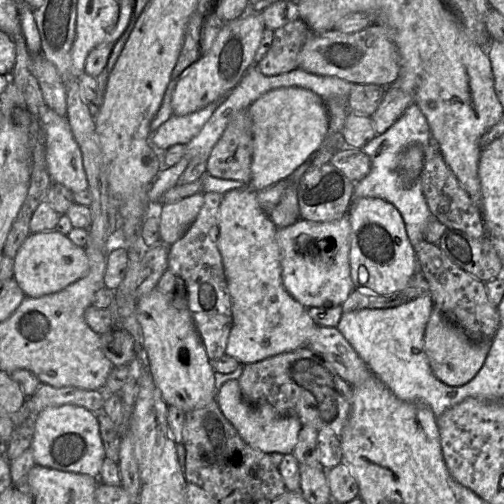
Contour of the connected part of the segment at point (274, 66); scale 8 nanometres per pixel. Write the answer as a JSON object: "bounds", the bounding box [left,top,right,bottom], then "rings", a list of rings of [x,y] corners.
{"bounds":[257,17,313,76],"rings":[[[299,17],[274,30],[272,44],[257,62],[257,68],[266,76],[278,75],[299,67],[299,55],[313,31]]]}

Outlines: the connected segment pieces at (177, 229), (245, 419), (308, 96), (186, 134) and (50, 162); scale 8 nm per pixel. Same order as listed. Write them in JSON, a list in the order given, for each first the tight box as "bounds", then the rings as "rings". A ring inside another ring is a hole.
[{"bounds":[160,193,204,245],"rings":[[[196,193],[174,203],[164,203],[160,214],[160,240],[173,245],[197,218],[204,204],[204,193]]]},{"bounds":[216,380,303,454],"rings":[[[238,380],[227,381],[217,393],[216,400],[223,415],[248,445],[267,454],[293,453],[298,434],[303,427],[298,418],[281,415],[269,404],[252,405],[245,402]]]},{"bounds":[247,87,329,191],"rings":[[[280,87],[264,93],[254,101],[248,110],[252,132],[251,182],[247,185],[255,191],[266,189],[287,179],[301,164],[315,153],[329,135],[329,118],[326,102],[311,90],[300,87]]]},{"bounds":[152,98,221,151],"rings":[[[220,98],[193,113],[178,116],[172,114],[152,135],[152,142],[165,151],[175,144],[186,145],[202,129],[215,109],[221,104]]]},{"bounds":[42,108,88,193],"rings":[[[49,108],[42,118],[42,124],[46,135],[46,163],[51,182],[65,186],[72,193],[88,190],[82,154],[67,118]]]}]

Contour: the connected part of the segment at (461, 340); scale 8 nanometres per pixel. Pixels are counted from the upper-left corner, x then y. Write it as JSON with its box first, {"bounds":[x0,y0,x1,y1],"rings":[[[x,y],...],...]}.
{"bounds":[424,307,491,386],"rings":[[[434,307],[424,334],[424,349],[435,377],[449,386],[462,386],[472,380],[483,366],[491,341],[470,340],[456,324]]]}

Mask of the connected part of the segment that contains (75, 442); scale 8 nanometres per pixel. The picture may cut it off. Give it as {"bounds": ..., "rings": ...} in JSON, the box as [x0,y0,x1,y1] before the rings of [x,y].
{"bounds":[30,405,106,479],"rings":[[[63,405],[47,408],[33,417],[35,430],[30,449],[35,464],[99,479],[106,456],[96,413],[79,406]]]}

